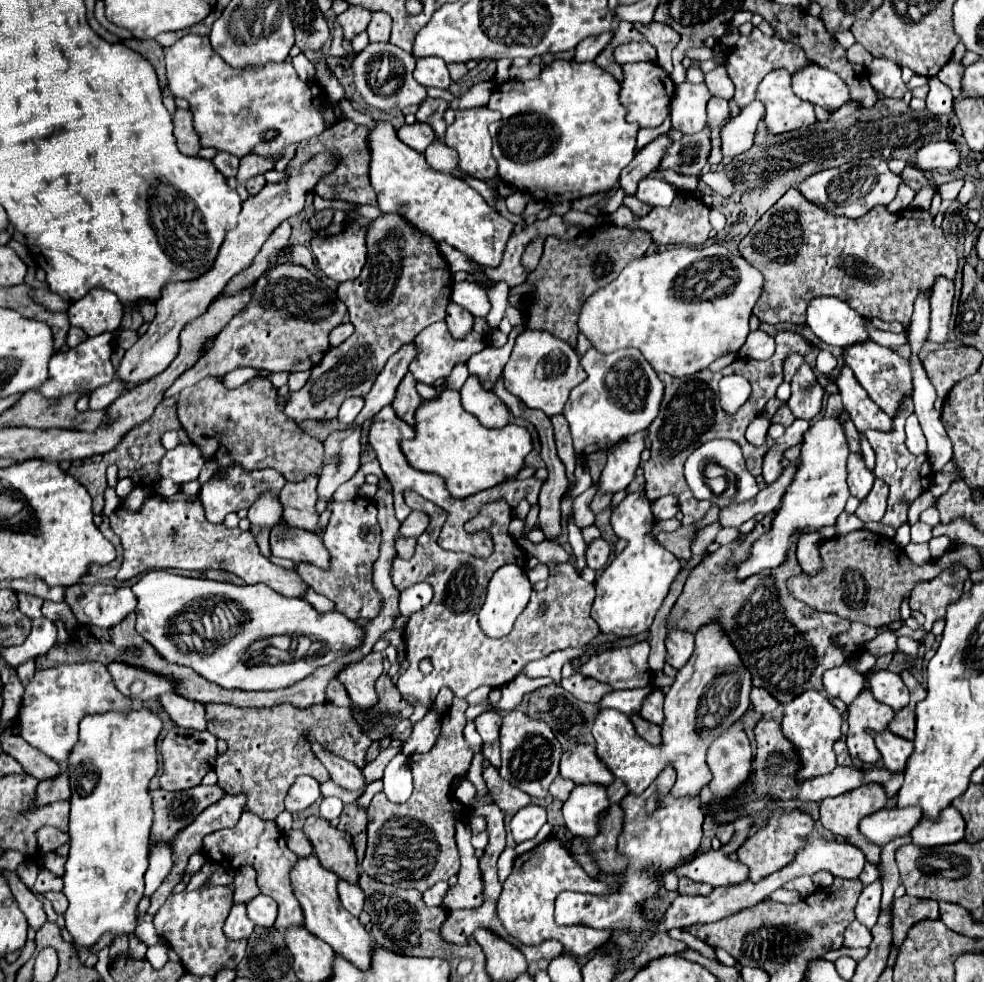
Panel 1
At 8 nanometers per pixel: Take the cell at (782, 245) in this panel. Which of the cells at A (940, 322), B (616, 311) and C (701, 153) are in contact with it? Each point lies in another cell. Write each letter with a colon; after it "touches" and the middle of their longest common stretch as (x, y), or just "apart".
A: touches (938, 279)
B: touches (759, 272)
C: apart

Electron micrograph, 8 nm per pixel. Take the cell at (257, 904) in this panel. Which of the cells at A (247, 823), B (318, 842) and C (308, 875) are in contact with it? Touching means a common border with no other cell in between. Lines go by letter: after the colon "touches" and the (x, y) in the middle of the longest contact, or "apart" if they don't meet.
A: touches (276, 905)
B: apart
C: apart

